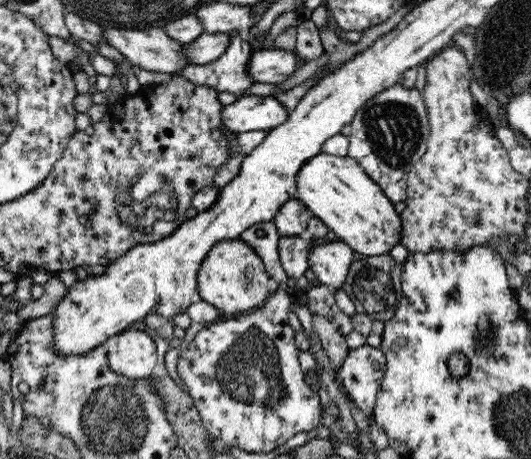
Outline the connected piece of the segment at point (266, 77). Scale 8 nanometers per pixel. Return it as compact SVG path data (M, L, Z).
M265 48L251 53L247 70L255 83L280 84L287 81L301 65L299 54L293 50Z

